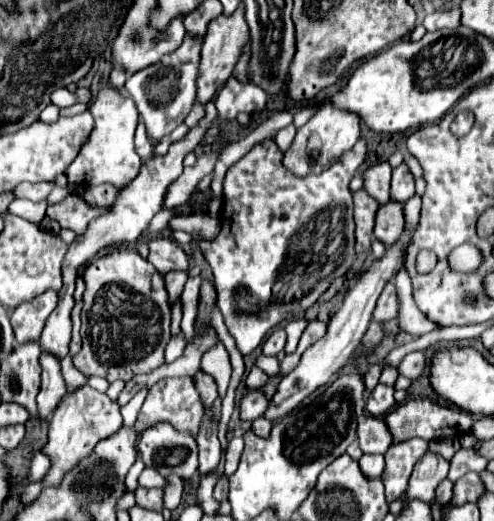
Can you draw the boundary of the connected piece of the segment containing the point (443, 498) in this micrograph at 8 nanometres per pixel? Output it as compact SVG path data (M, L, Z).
M449 479L441 481L441 485L435 489L435 501L439 505L447 505L451 501L451 495L453 495L453 483Z

